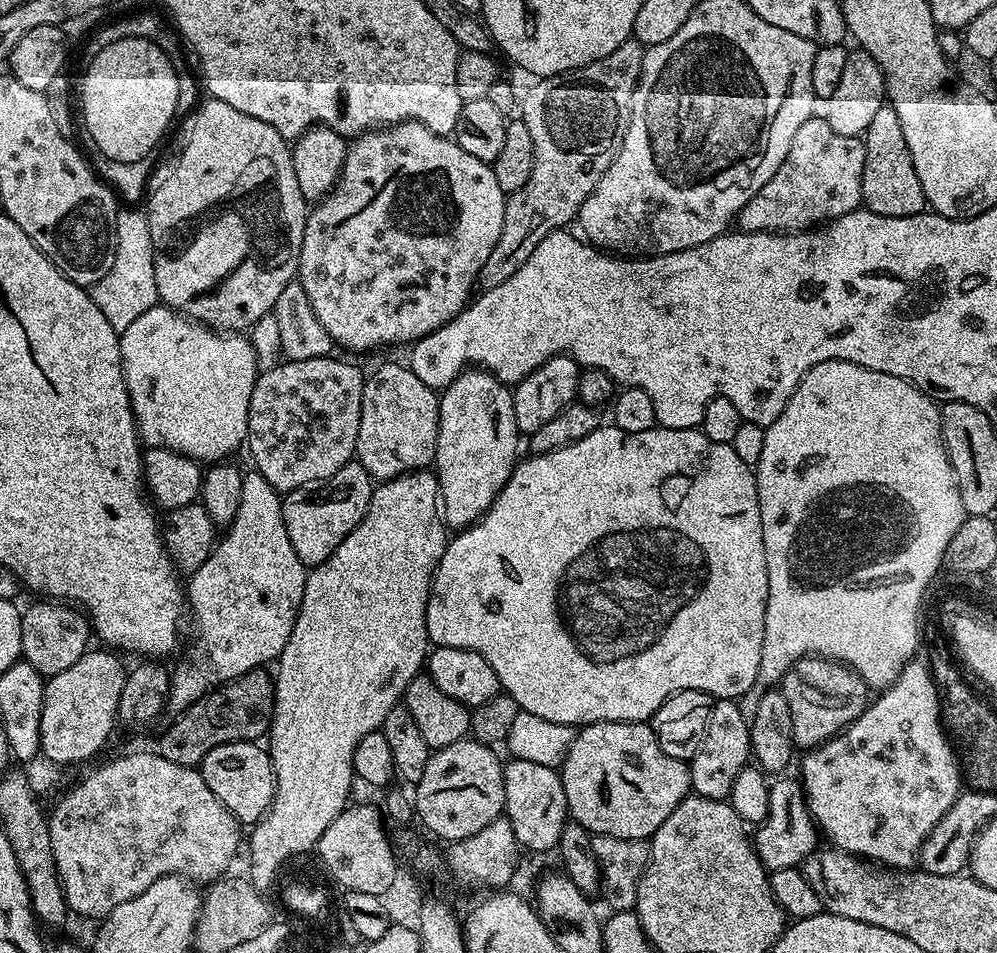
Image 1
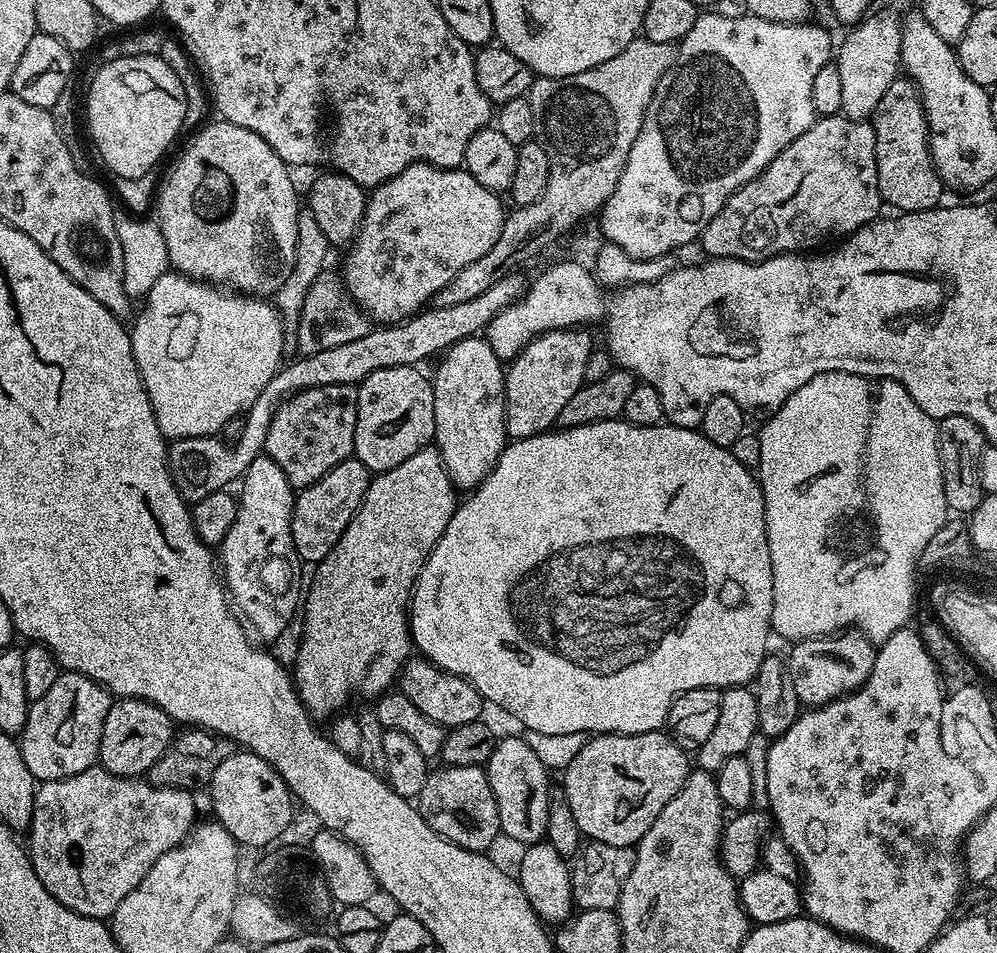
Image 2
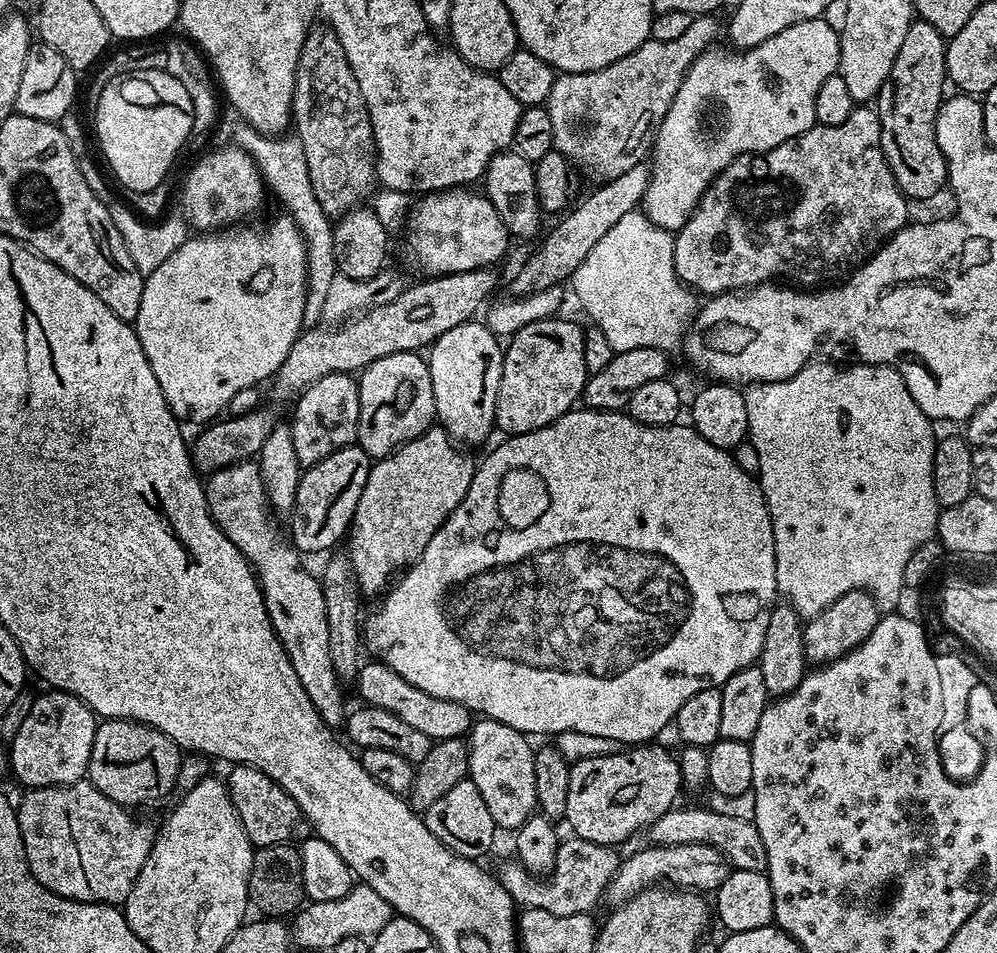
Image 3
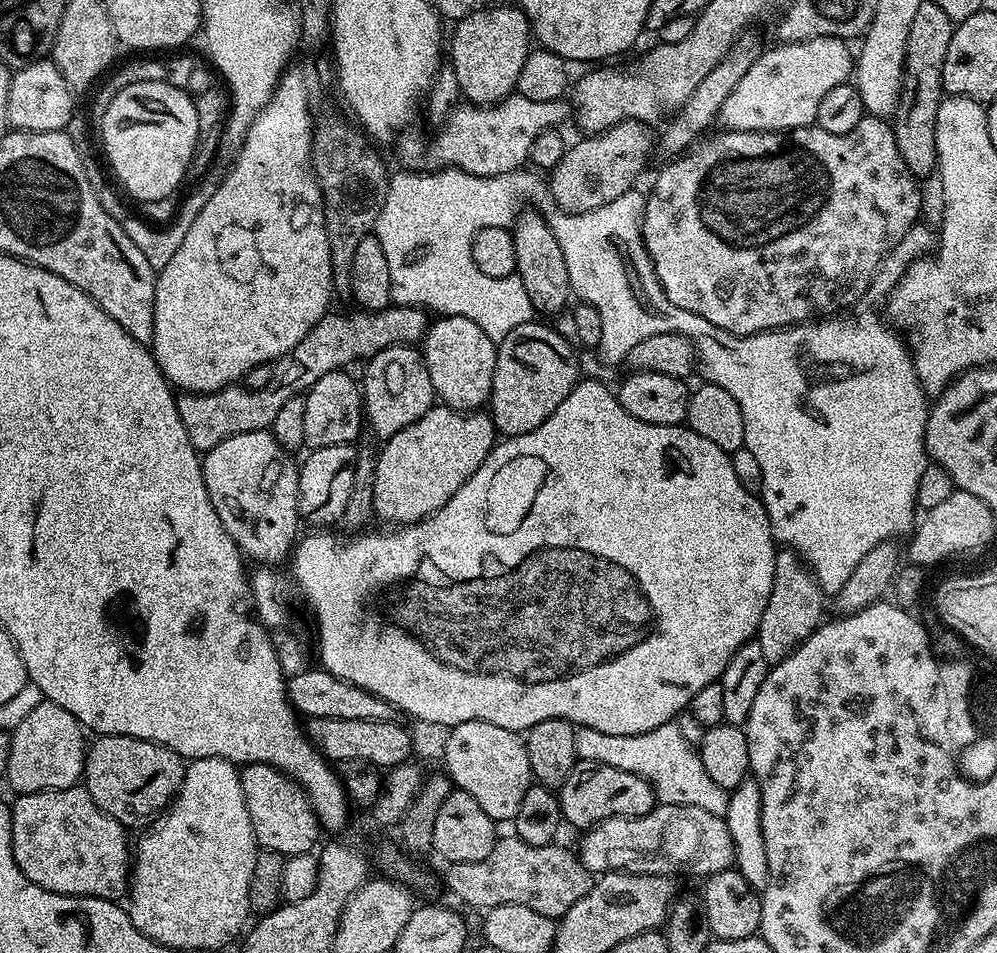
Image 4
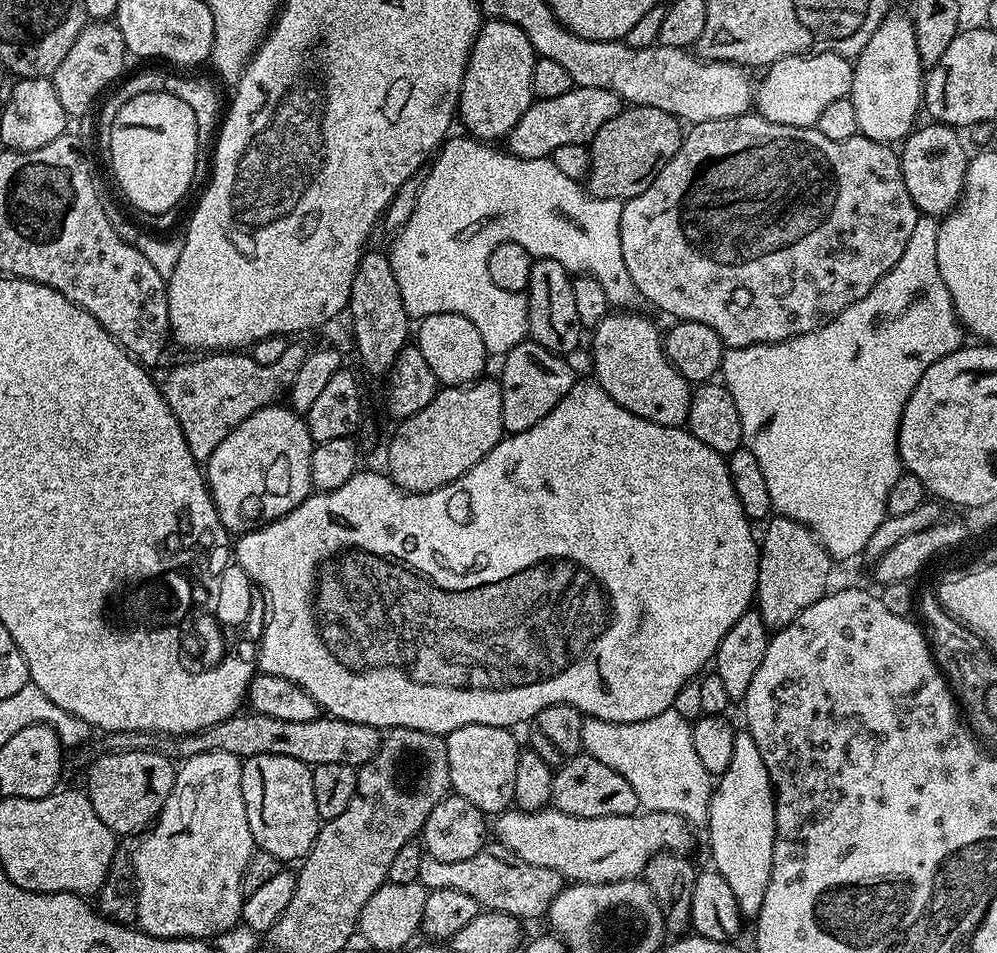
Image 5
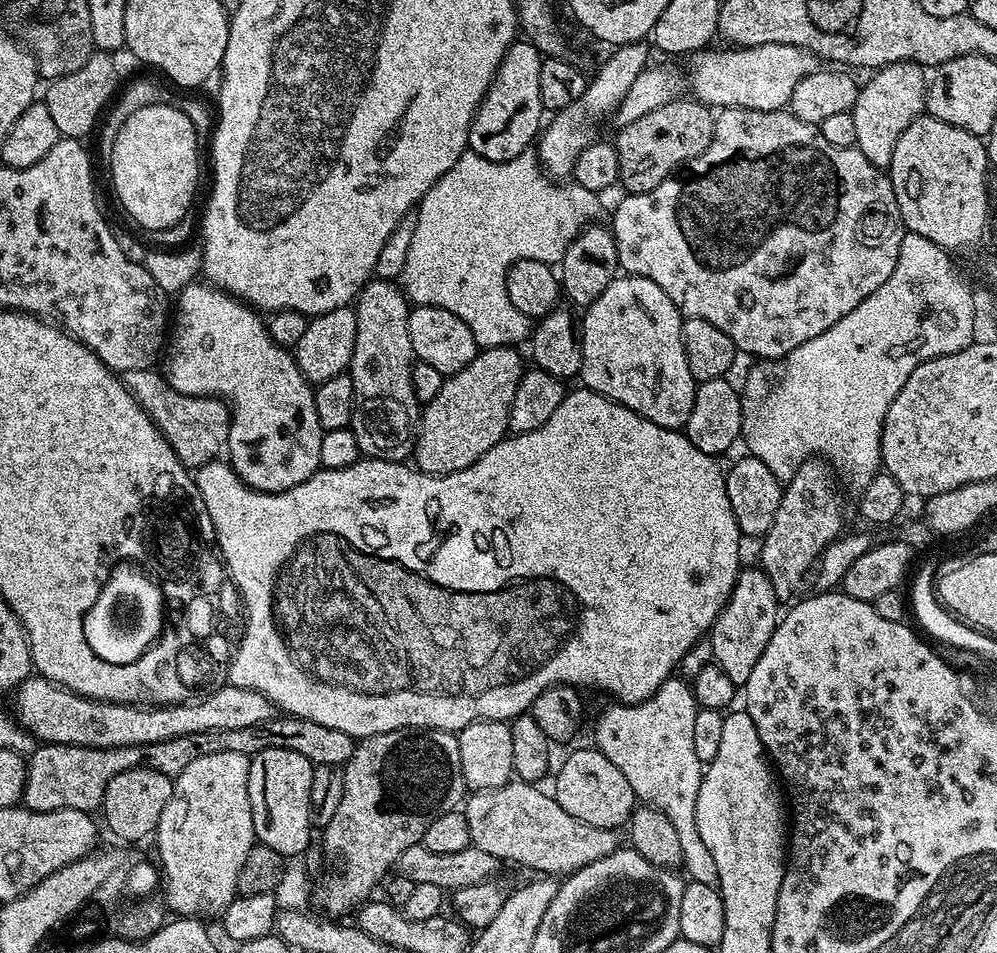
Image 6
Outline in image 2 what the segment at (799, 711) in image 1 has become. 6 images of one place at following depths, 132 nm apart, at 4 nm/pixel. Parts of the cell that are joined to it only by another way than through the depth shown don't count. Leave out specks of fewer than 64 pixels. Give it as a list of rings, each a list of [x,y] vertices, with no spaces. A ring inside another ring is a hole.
[[[844,630],[831,636],[813,636],[811,640],[798,640],[791,645],[786,655],[790,682],[794,682],[801,705],[819,706],[829,704],[855,692],[870,678],[878,651],[873,641],[862,633]]]

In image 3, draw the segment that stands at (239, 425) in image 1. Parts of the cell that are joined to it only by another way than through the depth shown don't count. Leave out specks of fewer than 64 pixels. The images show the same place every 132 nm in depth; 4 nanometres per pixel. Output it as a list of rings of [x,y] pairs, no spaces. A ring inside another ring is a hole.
[[[279,214],[269,222],[268,228],[247,228],[247,223],[241,222],[235,226],[208,230],[203,234],[193,235],[158,270],[154,270],[144,277],[142,290],[142,306],[138,306],[138,318],[134,327],[138,334],[138,342],[142,342],[142,350],[146,354],[146,362],[150,362],[150,370],[154,370],[154,378],[158,378],[158,386],[170,406],[170,410],[181,422],[193,420],[199,426],[215,421],[227,409],[228,403],[238,390],[247,387],[263,385],[263,380],[271,381],[276,371],[286,362],[286,354],[290,354],[290,346],[305,331],[304,315],[306,314],[306,298],[308,297],[308,255],[304,245],[304,235],[298,230],[291,216]]]

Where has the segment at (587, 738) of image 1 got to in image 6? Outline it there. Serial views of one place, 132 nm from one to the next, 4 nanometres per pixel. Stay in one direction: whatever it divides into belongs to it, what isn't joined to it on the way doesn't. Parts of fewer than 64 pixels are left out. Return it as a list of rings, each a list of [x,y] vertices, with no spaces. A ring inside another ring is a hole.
[[[595,746],[580,748],[561,762],[560,769],[556,772],[554,795],[558,806],[562,806],[562,810],[566,810],[570,818],[578,818],[578,822],[586,822],[599,828],[623,829],[638,807],[634,790],[630,790],[630,782],[626,782],[626,777],[619,772],[618,766],[614,766],[614,762],[610,762],[610,758],[606,758],[606,754],[602,754]]]

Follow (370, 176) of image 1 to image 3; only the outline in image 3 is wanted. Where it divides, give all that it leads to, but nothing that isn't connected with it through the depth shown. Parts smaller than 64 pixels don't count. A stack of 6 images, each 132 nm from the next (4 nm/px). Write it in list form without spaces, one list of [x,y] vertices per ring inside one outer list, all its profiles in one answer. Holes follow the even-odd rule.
[[[445,190],[421,195],[406,216],[408,258],[425,277],[492,268],[504,256],[510,237],[498,210],[476,190]]]

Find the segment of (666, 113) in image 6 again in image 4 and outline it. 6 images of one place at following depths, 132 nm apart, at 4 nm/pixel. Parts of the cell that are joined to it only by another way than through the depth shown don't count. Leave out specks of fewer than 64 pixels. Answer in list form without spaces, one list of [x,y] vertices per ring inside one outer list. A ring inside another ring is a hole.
[[[623,120],[610,126],[605,132],[588,134],[577,144],[569,143],[562,154],[562,162],[550,170],[546,188],[552,191],[552,200],[557,209],[570,214],[586,214],[622,198],[622,194],[637,187],[636,179],[644,172],[652,152],[654,156],[654,132],[639,120]]]

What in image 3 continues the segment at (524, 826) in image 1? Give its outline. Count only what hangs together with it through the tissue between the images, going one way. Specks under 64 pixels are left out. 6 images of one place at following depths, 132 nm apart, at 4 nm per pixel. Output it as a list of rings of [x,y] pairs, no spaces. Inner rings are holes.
[[[480,718],[466,736],[468,742],[468,776],[478,786],[478,794],[490,809],[497,829],[521,828],[537,811],[534,790],[534,748],[525,733],[497,720]]]

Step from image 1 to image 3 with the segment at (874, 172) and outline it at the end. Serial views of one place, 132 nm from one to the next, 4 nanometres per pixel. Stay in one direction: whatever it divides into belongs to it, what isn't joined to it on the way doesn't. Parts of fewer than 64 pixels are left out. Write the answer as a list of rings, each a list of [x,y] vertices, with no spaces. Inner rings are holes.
[[[913,19],[902,50],[898,50],[898,58],[894,58],[894,66],[890,66],[890,74],[874,101],[882,126],[882,154],[894,174],[894,182],[912,202],[938,195],[950,180],[950,160],[942,154],[936,133],[938,110],[946,96],[947,49],[945,36],[934,26]]]

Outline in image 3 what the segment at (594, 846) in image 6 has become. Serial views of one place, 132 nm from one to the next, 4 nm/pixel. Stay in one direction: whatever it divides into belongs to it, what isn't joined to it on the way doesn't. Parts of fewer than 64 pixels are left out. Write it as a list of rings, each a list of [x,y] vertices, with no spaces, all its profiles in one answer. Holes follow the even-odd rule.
[[[701,806],[701,808],[673,807],[672,811],[662,814],[647,829],[653,845],[665,848],[666,846],[682,846],[683,844],[709,844],[714,846],[727,858],[733,869],[754,870],[755,872],[767,872],[766,846],[762,844],[762,834],[758,834],[755,823],[742,818],[730,818],[730,814],[718,814],[713,808]]]

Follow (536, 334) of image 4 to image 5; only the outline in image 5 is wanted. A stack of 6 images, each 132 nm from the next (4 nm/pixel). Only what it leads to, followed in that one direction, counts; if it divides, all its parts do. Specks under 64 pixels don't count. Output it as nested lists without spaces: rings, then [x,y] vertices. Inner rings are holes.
[[[527,338],[514,346],[502,358],[504,364],[498,373],[500,393],[502,394],[502,422],[505,433],[511,434],[530,430],[530,426],[538,426],[558,402],[570,390],[574,382],[572,368],[565,357],[559,352],[546,350],[537,340]]]

